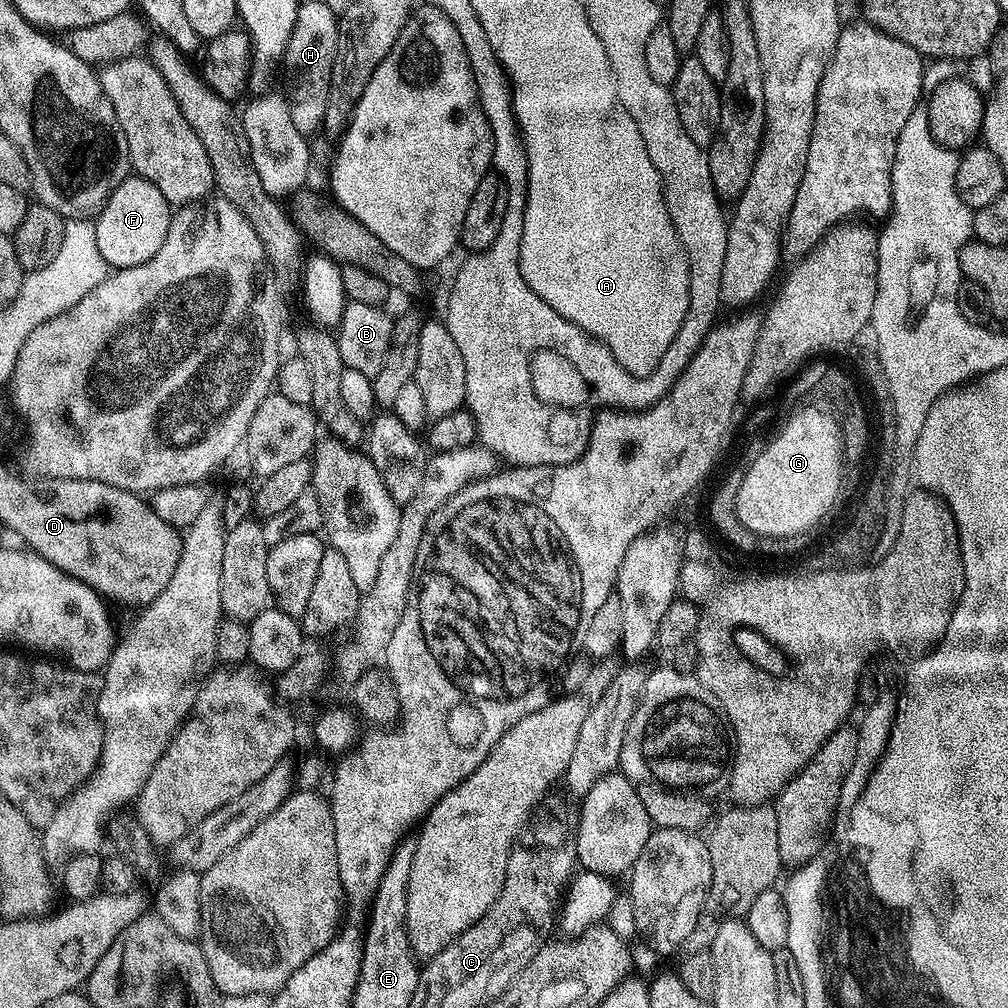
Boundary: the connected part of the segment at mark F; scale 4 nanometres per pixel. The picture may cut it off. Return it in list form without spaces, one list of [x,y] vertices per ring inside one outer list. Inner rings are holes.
[[[130,174],[110,194],[106,206],[95,217],[98,234],[98,250],[109,269],[129,268],[142,262],[150,262],[166,242],[170,230],[173,209],[168,200],[162,198],[162,190],[141,176]]]

